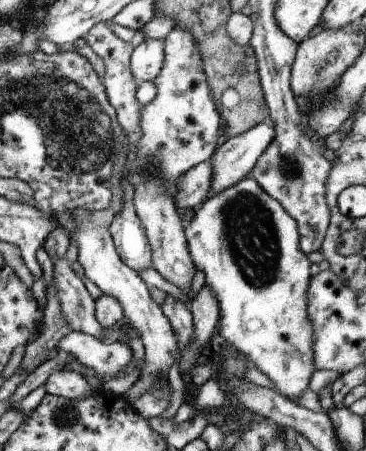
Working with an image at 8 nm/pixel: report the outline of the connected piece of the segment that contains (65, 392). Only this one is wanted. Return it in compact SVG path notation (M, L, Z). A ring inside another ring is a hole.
M57 370L44 384L46 394L60 396L67 400L82 399L92 395L99 387L87 383L82 375L72 372Z

